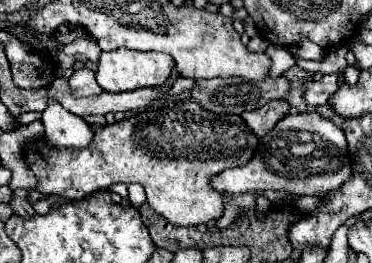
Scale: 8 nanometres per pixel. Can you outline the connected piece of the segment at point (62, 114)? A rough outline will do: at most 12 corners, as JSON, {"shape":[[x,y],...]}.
{"shape":[[58,103],[42,113],[44,141],[82,149],[92,127]]}

